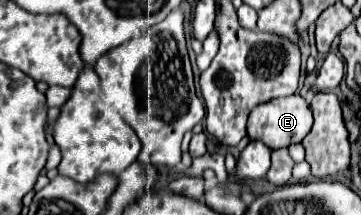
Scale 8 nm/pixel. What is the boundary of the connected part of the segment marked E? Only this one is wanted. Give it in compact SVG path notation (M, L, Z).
M302 95L270 99L248 117L248 137L264 141L270 149L300 143L312 129L312 111Z

